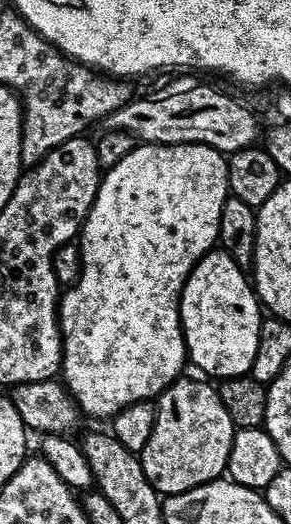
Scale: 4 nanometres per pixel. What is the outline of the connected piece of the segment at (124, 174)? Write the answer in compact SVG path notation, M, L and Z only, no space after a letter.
M141 143L134 146L131 153L127 153L127 157L123 157L123 161L119 161L119 165L108 168L102 174L101 184L97 187L97 196L93 198L91 209L85 215L85 221L81 224L79 232L79 246L81 249L81 275L73 283L72 287L64 288L63 294L60 296L57 304L57 326L61 328L61 370L59 372L60 378L63 380L66 387L69 388L69 393L81 408L86 416L94 415L97 419L108 420L114 415L118 415L123 408L129 407L132 403L138 403L144 399L153 401L161 392L167 390L177 379L182 378L184 367L187 367L187 356L185 354L185 338L183 337L183 329L181 328L181 291L185 287L187 277L200 259L204 257L209 251L214 250L215 244L218 242L217 234L219 233L219 221L223 213L223 205L225 200L230 198L231 192L229 189L229 182L227 181L227 169L229 164L226 156L220 151L211 149L202 143Z

